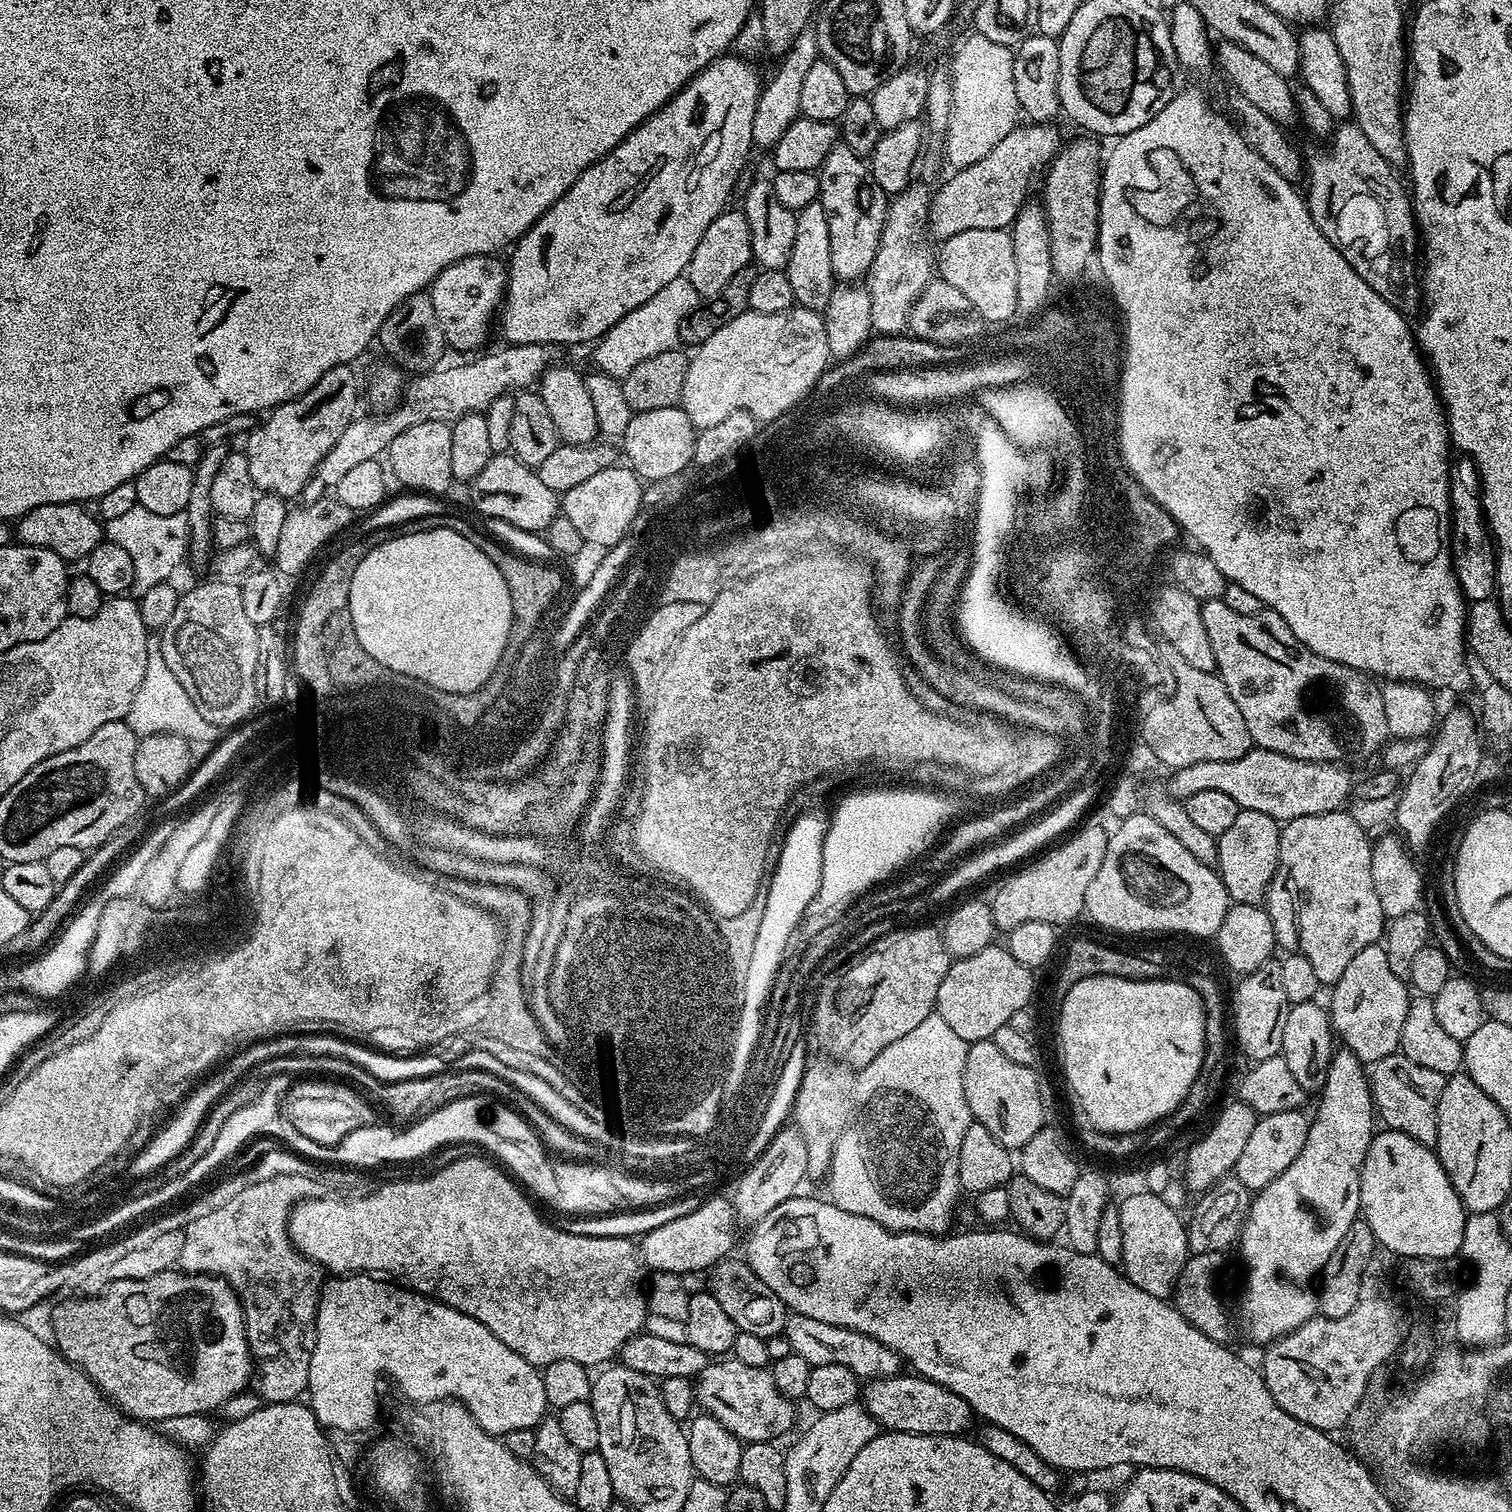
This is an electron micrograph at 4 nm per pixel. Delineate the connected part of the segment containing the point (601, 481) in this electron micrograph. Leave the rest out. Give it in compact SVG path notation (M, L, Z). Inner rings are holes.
M613 466L586 478L582 486L563 493L562 514L570 518L571 524L582 534L585 545L597 544L601 550L608 550L623 541L630 529L637 523L642 509L642 481L631 467ZM638 515L638 516L636 516Z

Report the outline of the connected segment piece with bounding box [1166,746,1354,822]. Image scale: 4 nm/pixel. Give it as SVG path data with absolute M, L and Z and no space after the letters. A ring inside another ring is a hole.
M1253 747L1242 758L1230 762L1194 762L1194 766L1175 769L1166 785L1168 795L1181 802L1190 794L1202 790L1222 790L1234 798L1241 808L1262 810L1277 822L1294 818L1306 818L1310 814L1326 814L1345 807L1344 799L1353 795L1354 780L1347 767L1338 764L1319 764L1298 758L1286 758L1286 754L1274 754L1272 750Z

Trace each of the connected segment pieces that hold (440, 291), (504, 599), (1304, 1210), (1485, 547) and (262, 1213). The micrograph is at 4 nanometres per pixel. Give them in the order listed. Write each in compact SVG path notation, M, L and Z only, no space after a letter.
M469 256L447 267L430 288L445 341L456 348L482 347L492 328L492 308L501 307L502 293L507 287L508 269L503 259Z
M441 526L428 528L425 532L408 532L405 536L396 536L393 540L388 540L385 544L370 549L368 553L363 553L358 562L356 579L352 587L352 612L356 619L356 629L360 633L360 640L373 656L379 657L380 660L391 664L392 668L400 669L401 672L412 673L413 676L432 681L432 684L456 689L456 691L474 688L476 684L484 680L484 676L488 675L488 669L492 668L497 656L502 655L507 646L513 619L510 590L507 589L506 581L499 573L498 566L494 566L489 559L484 559L484 556L481 556L480 552L472 548L467 541L444 531Z
M1340 1046L1333 1051L1324 1089L1318 1093L1318 1100L1320 1105L1316 1108L1316 1117L1311 1117L1302 1154L1298 1154L1298 1158L1294 1158L1294 1162L1290 1162L1290 1166L1286 1166L1286 1170L1270 1182L1270 1186L1259 1189L1251 1197L1248 1215L1240 1227L1238 1249L1248 1269L1244 1272L1244 1297L1240 1300L1238 1328L1244 1331L1246 1339L1259 1346L1267 1346L1298 1330L1298 1326L1317 1315L1314 1281L1321 1271L1319 1268L1332 1255L1332 1259L1337 1255L1353 1222L1360 1216L1360 1175L1366 1150L1374 1135L1374 1105L1365 1065L1349 1048Z
M1466 455L1455 461L1448 477L1448 506L1450 509L1450 547L1452 569L1460 584L1465 601L1477 604L1493 599L1496 592L1496 545L1484 520L1484 507L1480 497L1480 475L1476 464Z
M280 1176L280 1180L268 1180L268 1184L256 1184L256 1188L248 1188L248 1192L240 1194L240 1200L246 1200L248 1204L240 1206L240 1212L211 1213L202 1220L197 1220L192 1227L184 1228L184 1241L182 1242L182 1254L178 1261L179 1271L201 1272L207 1276L221 1276L234 1291L240 1295L240 1302L244 1305L244 1329L248 1331L248 1345L252 1351L254 1361L254 1391L264 1402L270 1404L290 1404L299 1401L305 1395L308 1379L310 1378L310 1358L314 1358L314 1342L316 1341L316 1311L320 1301L320 1290L324 1286L326 1273L320 1265L313 1260L307 1260L288 1237L288 1216L292 1209L302 1200L311 1200L308 1192L316 1192L316 1184L312 1180L300 1180L300 1176Z

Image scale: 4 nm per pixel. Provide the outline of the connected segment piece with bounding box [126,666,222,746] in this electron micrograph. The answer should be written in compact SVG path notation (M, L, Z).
M150 666L146 670L144 681L136 692L126 722L135 730L137 737L169 732L170 734L178 734L197 745L199 745L198 743L208 743L208 746L212 746L222 736L221 729L215 724L206 722L206 718L202 718L202 713L198 711L198 706L194 706L190 694L186 694L186 690L182 690L178 678L174 678L170 674L170 670L163 666L157 666L157 668Z

